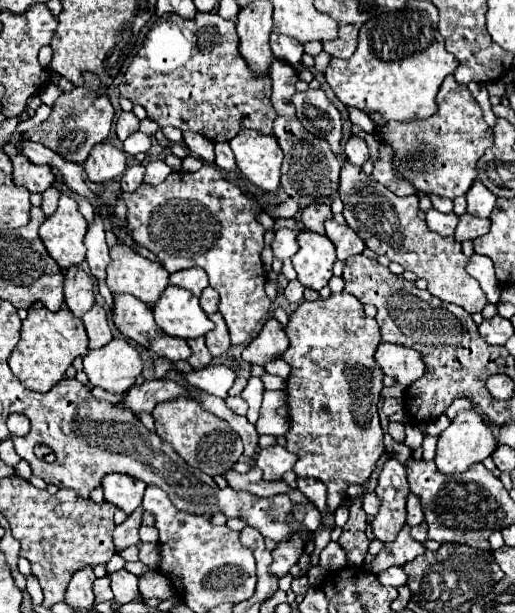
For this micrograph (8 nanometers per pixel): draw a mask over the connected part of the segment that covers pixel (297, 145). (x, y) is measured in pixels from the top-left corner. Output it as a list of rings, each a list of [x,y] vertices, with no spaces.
[[[271,61],[271,69],[269,69],[269,77],[273,81],[273,107],[277,109],[277,119],[273,123],[273,135],[277,137],[285,159],[283,159],[283,175],[281,175],[281,187],[283,191],[295,199],[301,207],[311,205],[323,197],[331,197],[337,187],[339,187],[339,171],[341,165],[339,161],[333,157],[331,149],[327,147],[327,141],[323,139],[315,139],[315,135],[307,133],[301,125],[301,121],[295,115],[295,105],[291,103],[291,97],[295,93],[295,81],[297,81],[297,71],[295,67],[291,67],[285,61]]]

